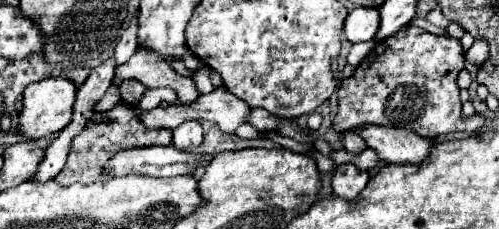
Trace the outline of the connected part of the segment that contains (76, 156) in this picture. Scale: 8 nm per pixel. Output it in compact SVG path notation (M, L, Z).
M117 104L109 112L93 114L93 122L87 124L87 128L83 128L83 132L79 136L75 136L75 140L69 148L67 164L59 172L59 176L55 176L55 182L57 184L73 184L73 182L87 184L87 182L95 182L95 180L107 180L109 176L105 176L103 166L119 150L129 150L129 148L137 148L137 146L169 146L169 144L171 144L171 130L145 128L139 120L139 114L131 106Z

